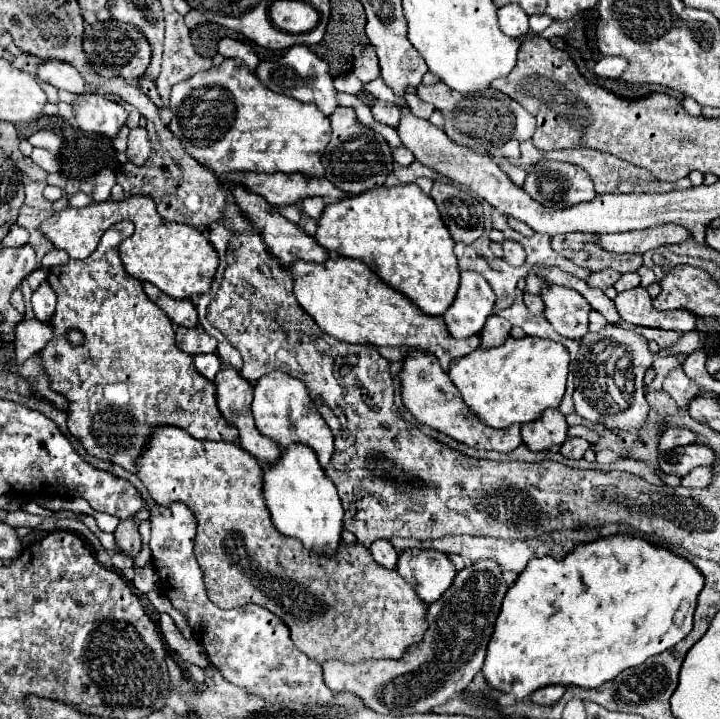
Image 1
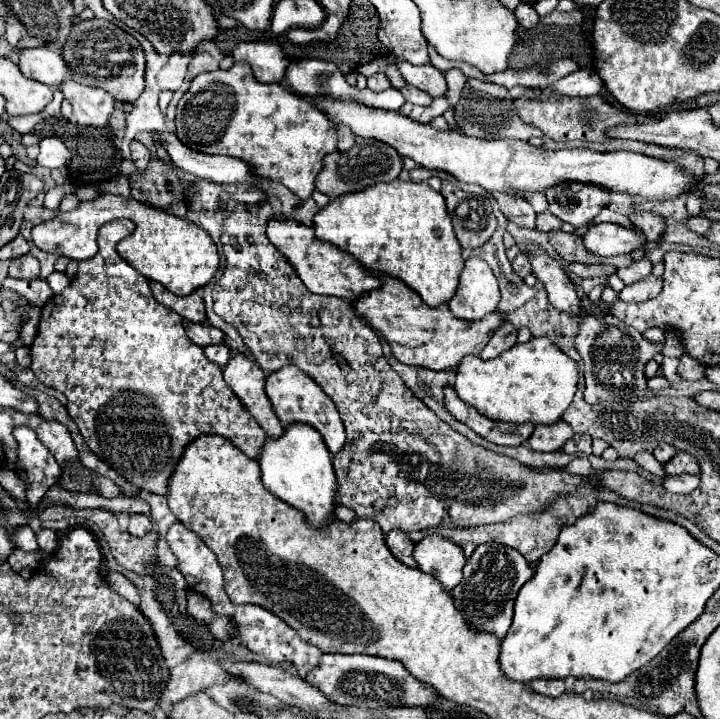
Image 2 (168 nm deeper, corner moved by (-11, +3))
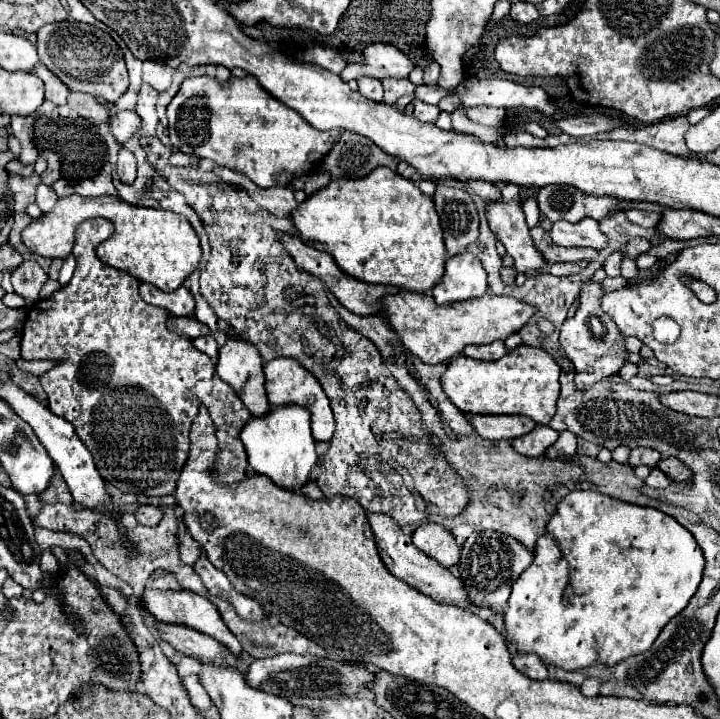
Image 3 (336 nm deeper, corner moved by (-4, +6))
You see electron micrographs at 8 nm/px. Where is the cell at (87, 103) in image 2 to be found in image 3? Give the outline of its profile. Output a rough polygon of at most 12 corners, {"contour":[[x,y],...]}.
{"contour":[[43,63],[33,73],[45,83],[45,99],[66,104],[69,89]]}

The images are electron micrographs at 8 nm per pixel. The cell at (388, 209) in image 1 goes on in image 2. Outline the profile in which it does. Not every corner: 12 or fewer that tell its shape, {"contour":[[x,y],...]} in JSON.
{"contour":[[378,182],[314,230],[432,308],[464,268],[444,196]]}

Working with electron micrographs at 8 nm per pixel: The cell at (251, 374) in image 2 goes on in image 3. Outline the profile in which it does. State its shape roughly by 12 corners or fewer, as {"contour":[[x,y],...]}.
{"contour":[[229,333],[217,373],[259,417],[269,411],[263,359]]}

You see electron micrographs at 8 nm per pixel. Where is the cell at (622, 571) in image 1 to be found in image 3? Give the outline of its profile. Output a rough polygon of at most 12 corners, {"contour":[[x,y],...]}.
{"contour":[[565,495],[505,627],[567,671],[647,651],[703,577],[673,517]]}

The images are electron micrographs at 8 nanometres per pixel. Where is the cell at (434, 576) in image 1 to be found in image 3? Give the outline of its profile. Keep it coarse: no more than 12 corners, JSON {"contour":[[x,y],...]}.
{"contour":[[423,523],[413,543],[445,567],[459,561],[461,547],[439,523]]}

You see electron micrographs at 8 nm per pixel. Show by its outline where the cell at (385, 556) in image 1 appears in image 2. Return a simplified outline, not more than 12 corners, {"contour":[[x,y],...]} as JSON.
{"contour":[[398,530],[386,534],[390,552],[406,566],[416,568],[414,542]]}

